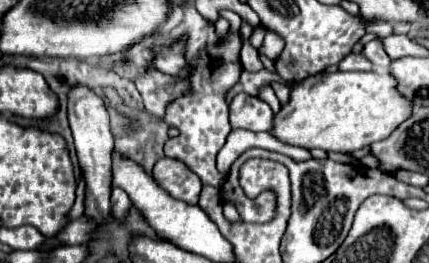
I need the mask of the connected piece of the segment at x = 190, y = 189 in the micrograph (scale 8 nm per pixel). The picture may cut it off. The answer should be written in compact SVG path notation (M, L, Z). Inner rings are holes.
M162 157L152 171L154 179L160 187L164 187L172 197L178 197L190 205L198 203L198 195L202 189L202 183L198 181L198 175L190 171L182 161Z

